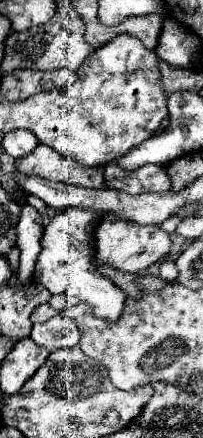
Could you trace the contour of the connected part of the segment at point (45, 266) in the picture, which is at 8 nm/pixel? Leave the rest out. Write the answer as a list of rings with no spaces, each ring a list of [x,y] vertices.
[[[80,207],[64,209],[64,213],[54,215],[44,229],[40,241],[42,251],[36,259],[32,281],[44,285],[52,295],[65,293],[69,307],[80,302],[88,303],[94,309],[96,317],[116,321],[124,307],[126,295],[118,287],[114,287],[112,281],[108,281],[96,271],[96,259],[94,259],[92,229],[96,229],[96,221],[100,221],[102,215],[104,213],[96,209],[80,209]]]

